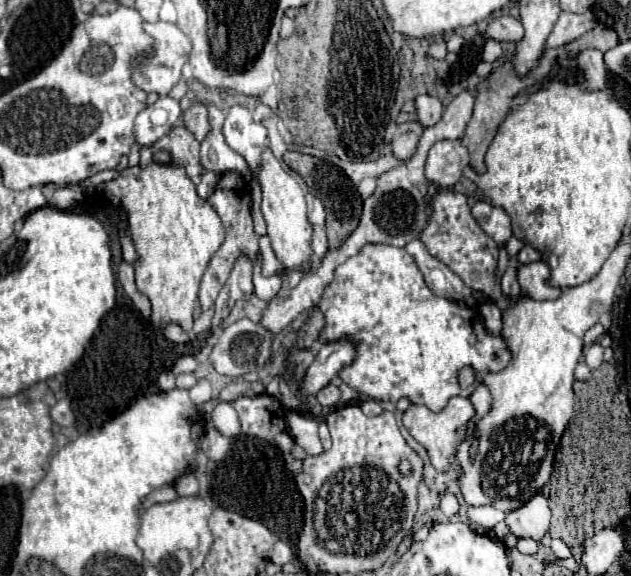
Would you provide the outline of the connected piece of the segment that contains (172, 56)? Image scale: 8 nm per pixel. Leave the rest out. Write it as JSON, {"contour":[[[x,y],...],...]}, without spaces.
{"contour":[[[158,21],[158,23],[144,23],[144,29],[148,35],[154,37],[154,55],[150,59],[146,59],[144,63],[138,65],[136,75],[132,77],[132,81],[144,89],[146,93],[158,93],[158,95],[168,95],[170,89],[180,81],[182,75],[182,65],[188,61],[192,43],[188,39],[188,35],[184,35],[176,25],[166,23],[166,21]]]}

